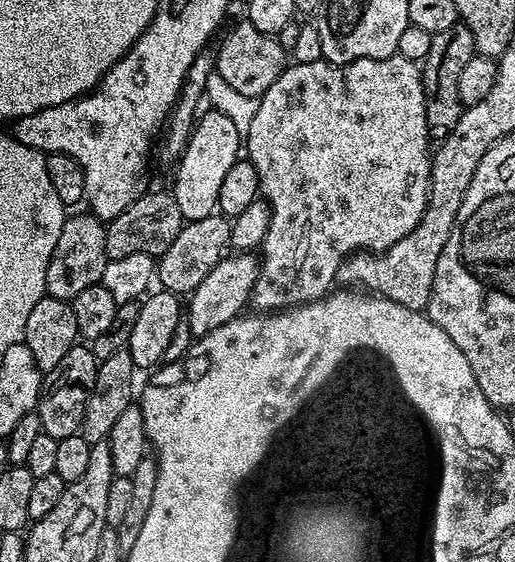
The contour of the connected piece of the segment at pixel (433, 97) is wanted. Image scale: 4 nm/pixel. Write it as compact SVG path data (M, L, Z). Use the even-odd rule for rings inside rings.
M464 23L448 26L448 30L440 30L432 38L432 50L428 50L428 58L423 60L420 67L422 70L422 85L426 95L426 121L430 131L430 139L441 142L456 130L456 122L460 122L463 106L460 102L460 73L464 71L464 65L476 55L472 30Z

